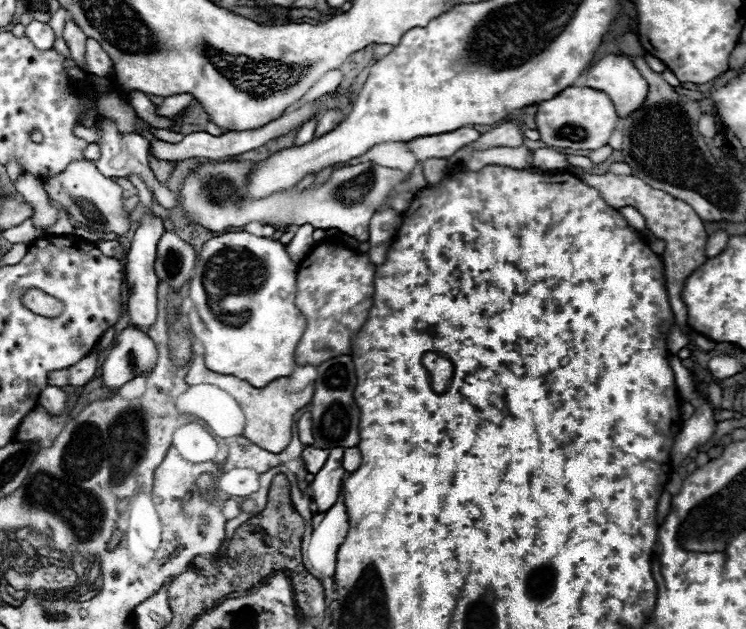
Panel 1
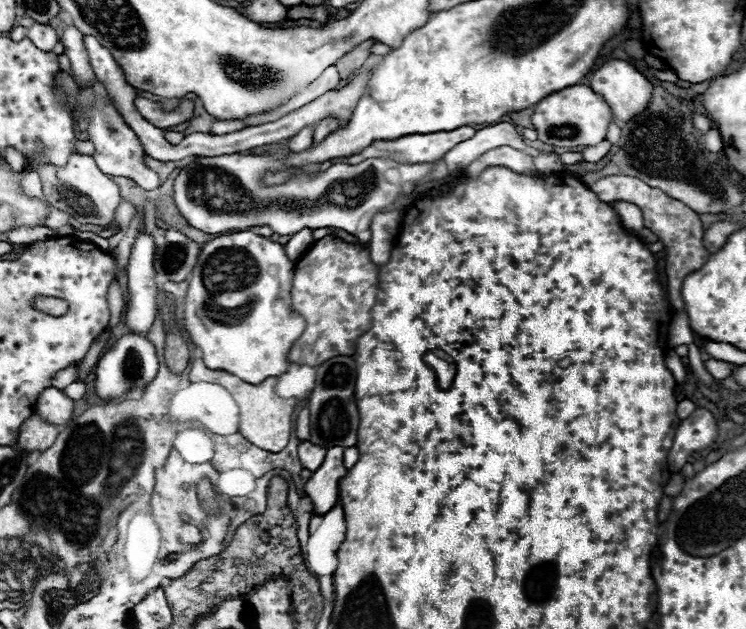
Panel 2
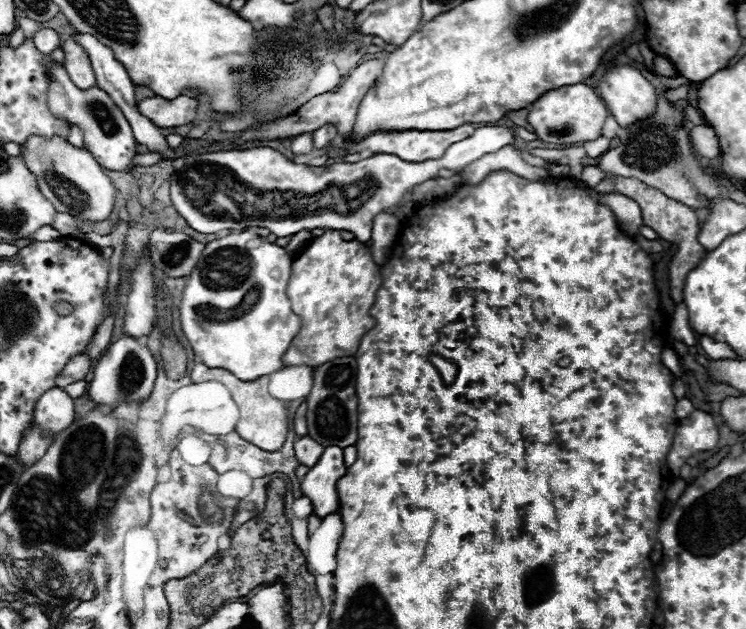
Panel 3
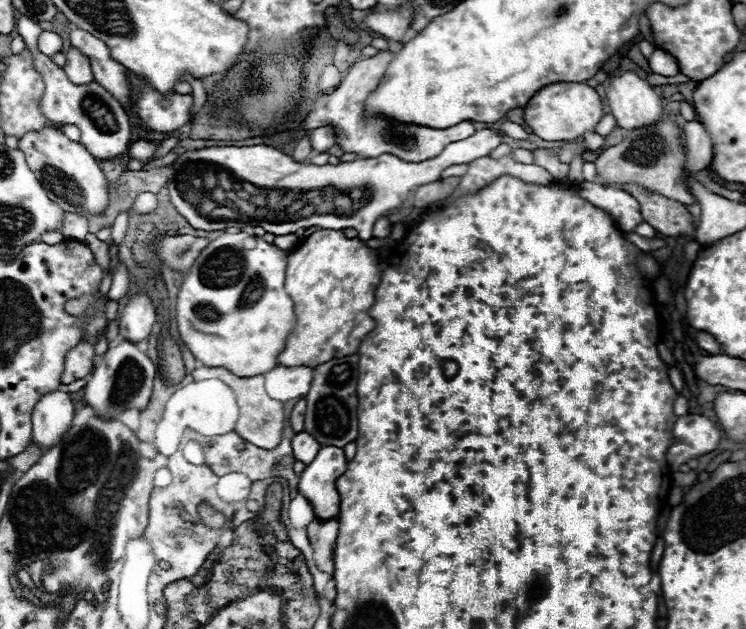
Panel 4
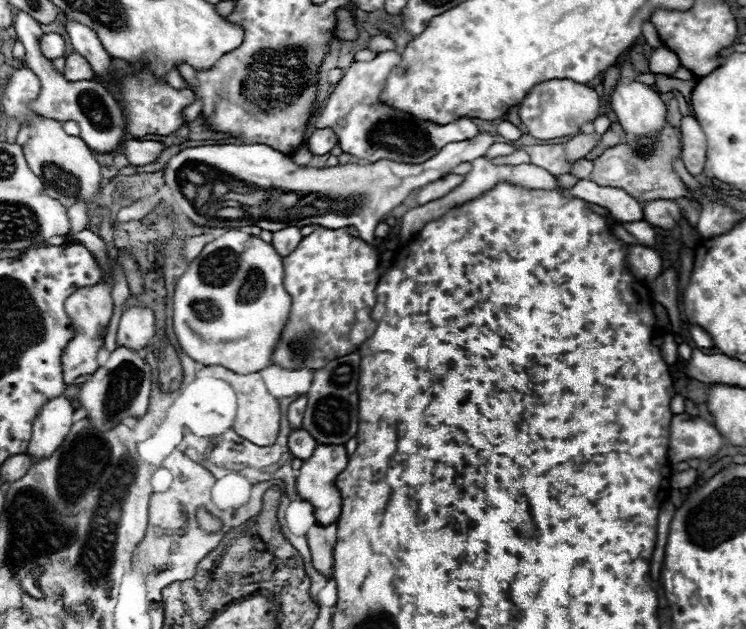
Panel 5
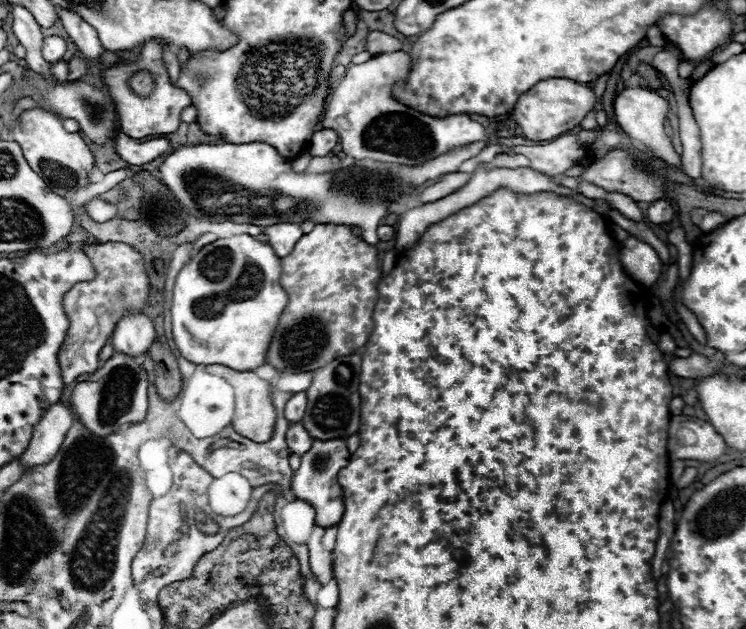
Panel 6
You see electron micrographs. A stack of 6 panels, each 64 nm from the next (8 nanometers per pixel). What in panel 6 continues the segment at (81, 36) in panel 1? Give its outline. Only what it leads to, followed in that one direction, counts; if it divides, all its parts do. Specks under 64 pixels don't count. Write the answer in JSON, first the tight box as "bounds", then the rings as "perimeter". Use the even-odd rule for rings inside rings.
{"bounds":[68,54,86,82],"perimeter":[[[78,54],[68,60],[68,68],[70,68],[70,74],[68,74],[68,80],[74,82],[74,80],[80,80],[84,74],[86,74],[86,62],[78,58]]]}

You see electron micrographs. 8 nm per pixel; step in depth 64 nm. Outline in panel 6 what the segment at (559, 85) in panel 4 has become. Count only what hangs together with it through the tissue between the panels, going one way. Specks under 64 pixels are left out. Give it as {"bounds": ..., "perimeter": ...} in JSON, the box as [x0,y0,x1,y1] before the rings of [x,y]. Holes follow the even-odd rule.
{"bounds":[512,78,596,140],"perimeter":[[[548,78],[538,82],[518,98],[512,108],[512,116],[522,130],[522,136],[530,140],[552,140],[578,126],[588,110],[594,108],[594,102],[596,96],[588,88],[588,84],[578,84],[568,78]]]}

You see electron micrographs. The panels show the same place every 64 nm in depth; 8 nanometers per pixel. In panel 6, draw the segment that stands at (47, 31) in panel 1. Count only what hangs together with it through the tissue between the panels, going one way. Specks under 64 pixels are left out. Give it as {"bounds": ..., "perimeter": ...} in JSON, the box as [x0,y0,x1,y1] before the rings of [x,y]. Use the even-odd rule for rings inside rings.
{"bounds":[42,36,66,64],"perimeter":[[[48,36],[48,38],[44,38],[42,58],[46,58],[46,62],[54,64],[54,62],[62,60],[64,54],[66,54],[66,40],[62,40],[60,36]]]}

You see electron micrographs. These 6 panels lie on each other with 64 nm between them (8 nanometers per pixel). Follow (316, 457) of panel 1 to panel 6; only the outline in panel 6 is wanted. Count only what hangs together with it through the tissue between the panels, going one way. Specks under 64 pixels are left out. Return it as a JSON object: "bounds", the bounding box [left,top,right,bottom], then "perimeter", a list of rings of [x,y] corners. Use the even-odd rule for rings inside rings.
{"bounds":[286,422,314,456],"perimeter":[[[292,422],[286,432],[286,442],[294,454],[302,456],[304,452],[310,450],[314,438],[308,434],[308,430],[302,426],[302,422]]]}

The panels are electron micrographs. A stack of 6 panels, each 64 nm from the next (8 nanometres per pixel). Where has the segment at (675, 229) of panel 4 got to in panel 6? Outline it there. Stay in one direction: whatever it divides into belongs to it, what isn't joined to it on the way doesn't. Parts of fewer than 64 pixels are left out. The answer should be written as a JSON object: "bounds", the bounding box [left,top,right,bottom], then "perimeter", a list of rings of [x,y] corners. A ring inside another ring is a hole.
{"bounds":[646,200,674,224],"perimeter":[[[656,200],[648,210],[646,210],[646,220],[654,224],[666,224],[674,218],[674,208],[666,200]]]}

